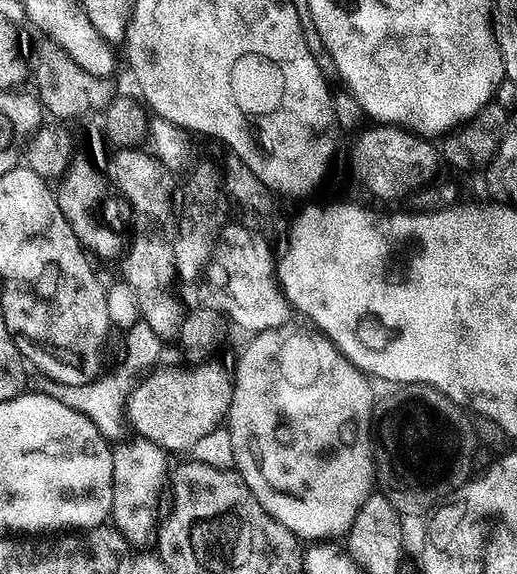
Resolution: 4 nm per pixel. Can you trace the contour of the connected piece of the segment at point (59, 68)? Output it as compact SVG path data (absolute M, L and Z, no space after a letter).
M41 38L38 41L33 48L33 56L31 52L31 80L33 76L37 83L35 95L42 109L48 115L50 112L53 115L50 117L57 122L70 122L80 116L96 117L104 113L115 95L115 89L109 85L110 81L102 76L87 74L87 70L83 70L83 66L79 66L79 62L75 62L75 58L71 58L71 54L67 54L67 50L63 50L63 46L53 40Z

